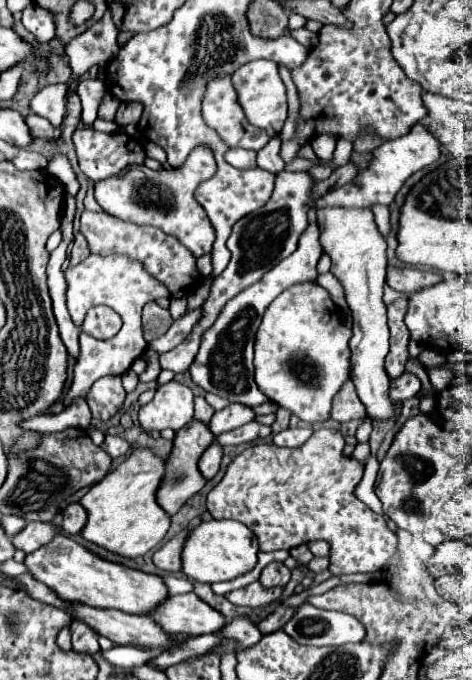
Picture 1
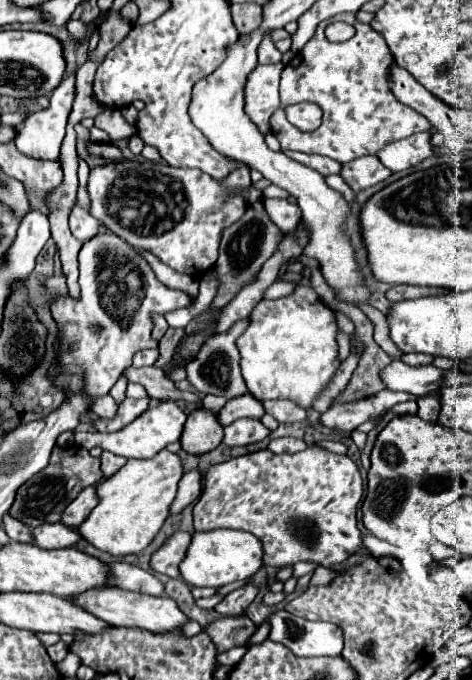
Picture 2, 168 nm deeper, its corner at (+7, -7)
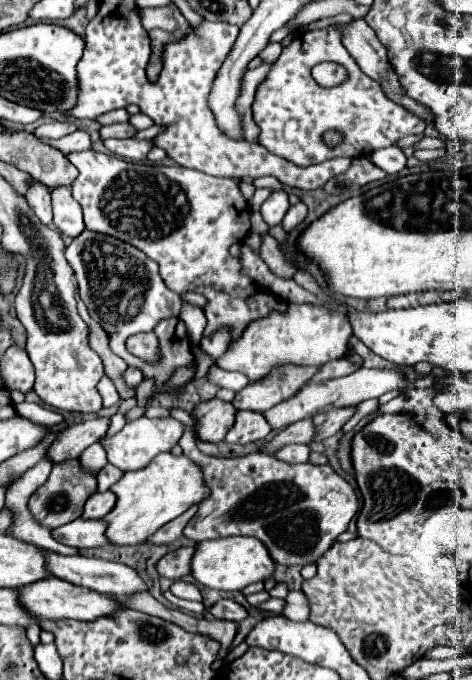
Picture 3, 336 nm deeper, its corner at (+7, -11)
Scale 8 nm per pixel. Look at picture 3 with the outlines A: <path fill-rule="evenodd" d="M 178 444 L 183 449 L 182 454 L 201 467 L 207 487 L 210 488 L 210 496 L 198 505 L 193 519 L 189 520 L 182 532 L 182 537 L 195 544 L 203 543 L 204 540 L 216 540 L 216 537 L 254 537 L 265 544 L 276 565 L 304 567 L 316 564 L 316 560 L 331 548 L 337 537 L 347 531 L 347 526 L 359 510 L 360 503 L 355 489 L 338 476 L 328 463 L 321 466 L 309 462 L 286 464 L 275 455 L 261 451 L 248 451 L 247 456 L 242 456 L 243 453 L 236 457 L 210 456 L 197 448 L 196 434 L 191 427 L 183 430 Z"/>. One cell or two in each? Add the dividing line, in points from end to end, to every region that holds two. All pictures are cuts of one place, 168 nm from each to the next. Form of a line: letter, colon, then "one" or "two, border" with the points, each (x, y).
A: one

